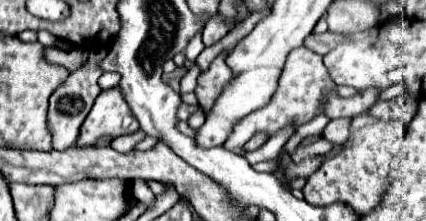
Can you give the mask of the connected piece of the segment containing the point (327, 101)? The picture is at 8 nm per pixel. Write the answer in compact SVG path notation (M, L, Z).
M305 46L293 48L289 52L289 58L281 72L277 90L273 92L273 98L269 100L269 104L265 104L261 110L255 110L253 114L247 114L245 118L241 118L241 122L237 122L237 126L233 126L233 132L229 134L229 138L223 146L227 150L233 150L235 154L241 154L243 152L241 146L259 132L263 132L271 138L287 126L293 126L297 130L301 124L309 122L311 118L315 118L319 114L325 114L329 120L335 120L341 116L359 116L359 114L367 112L377 102L377 96L379 96L377 90L363 90L363 92L355 94L355 100L343 100L341 96L337 96L335 88L337 86L329 78L329 72L317 52L311 52Z

